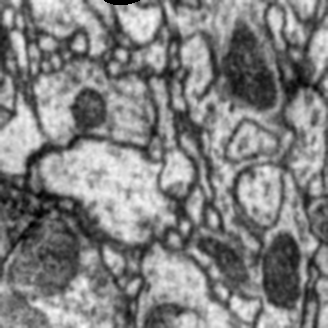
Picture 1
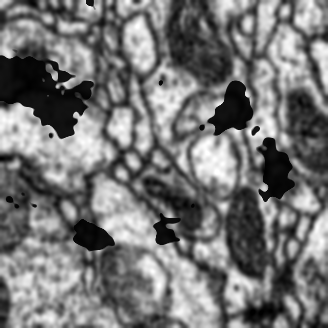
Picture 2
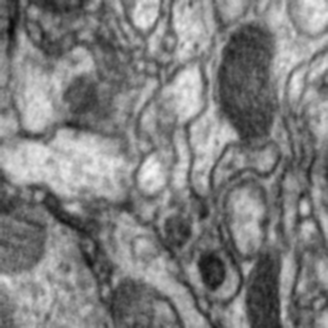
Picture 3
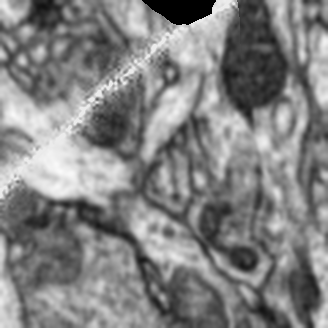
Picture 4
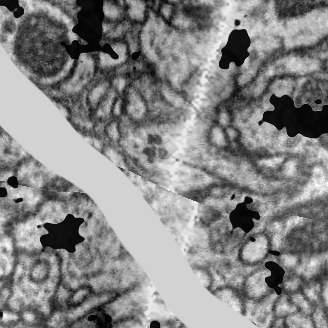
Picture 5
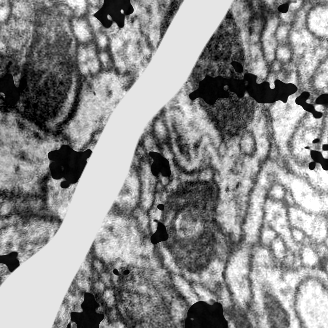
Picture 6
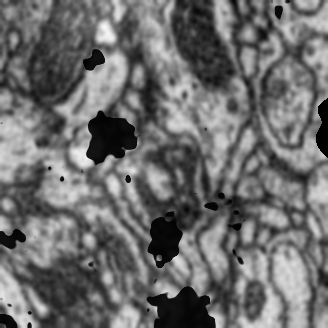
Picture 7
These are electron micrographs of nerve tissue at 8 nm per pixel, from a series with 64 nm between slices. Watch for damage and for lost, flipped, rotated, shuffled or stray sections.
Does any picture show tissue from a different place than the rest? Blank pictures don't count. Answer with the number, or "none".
5

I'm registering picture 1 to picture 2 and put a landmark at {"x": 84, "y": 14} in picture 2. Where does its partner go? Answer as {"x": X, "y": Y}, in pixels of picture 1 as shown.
{"x": 144, "y": 63}

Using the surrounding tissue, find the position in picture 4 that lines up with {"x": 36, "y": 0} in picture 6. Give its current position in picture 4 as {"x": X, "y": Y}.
{"x": 101, "y": 31}

